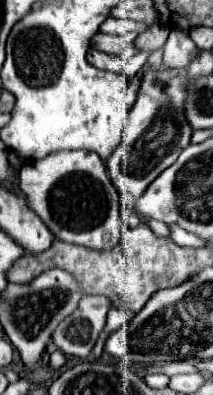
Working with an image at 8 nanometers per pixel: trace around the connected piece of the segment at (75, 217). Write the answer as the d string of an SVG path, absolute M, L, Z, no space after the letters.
M59 150L41 160L25 162L19 170L25 202L47 224L57 240L91 250L111 250L121 238L121 198L107 176L103 160L89 150Z

